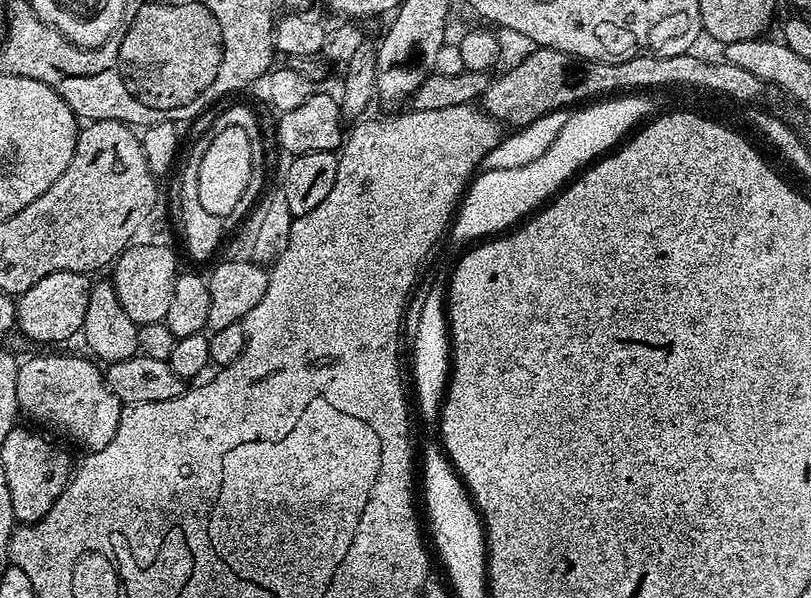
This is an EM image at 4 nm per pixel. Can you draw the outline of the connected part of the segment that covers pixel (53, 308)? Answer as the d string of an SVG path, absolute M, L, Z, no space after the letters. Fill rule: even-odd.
M55 272L46 274L42 282L34 282L30 290L20 293L16 300L16 328L36 344L60 346L63 340L79 333L84 327L86 306L90 306L93 281L83 272Z

